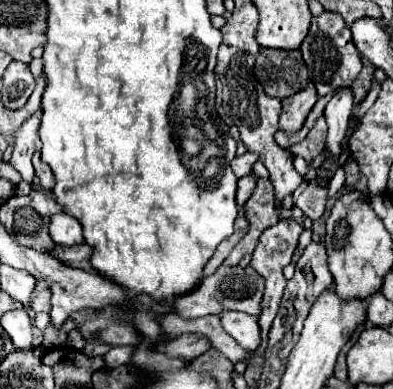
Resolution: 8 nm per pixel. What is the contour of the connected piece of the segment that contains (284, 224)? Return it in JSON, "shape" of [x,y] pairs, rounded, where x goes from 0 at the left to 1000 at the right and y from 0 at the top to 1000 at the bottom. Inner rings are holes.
{"shape":[[[712,563],[697,584],[682,584],[667,609],[662,609],[662,625],[641,656],[641,671],[636,671],[636,686],[651,692],[672,717],[677,717],[677,743],[672,743],[672,763],[667,763],[667,779],[662,779],[662,810],[656,810],[656,835],[662,835],[662,866],[667,866],[667,882],[662,892],[646,902],[646,913],[667,918],[672,913],[672,897],[677,897],[677,877],[682,877],[682,851],[687,851],[687,835],[707,805],[707,779],[718,769],[718,748],[728,738],[728,717],[718,707],[718,692],[738,676],[743,666],[743,650],[753,640],[753,625],[758,625],[758,609],[768,604],[774,584],[763,573],[753,573],[748,563]]]}

